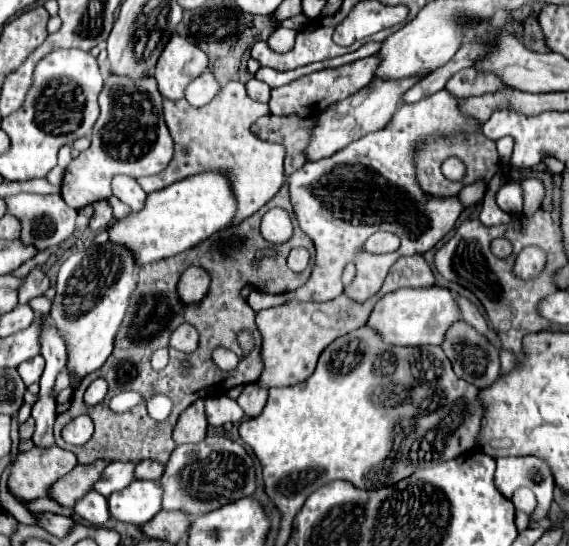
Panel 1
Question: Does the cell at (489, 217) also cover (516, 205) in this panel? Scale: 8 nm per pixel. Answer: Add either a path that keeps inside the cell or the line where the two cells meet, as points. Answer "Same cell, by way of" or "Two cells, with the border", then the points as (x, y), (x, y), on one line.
Two cells, with the border (506, 180), (496, 192), (495, 199), (497, 205), (510, 216)

